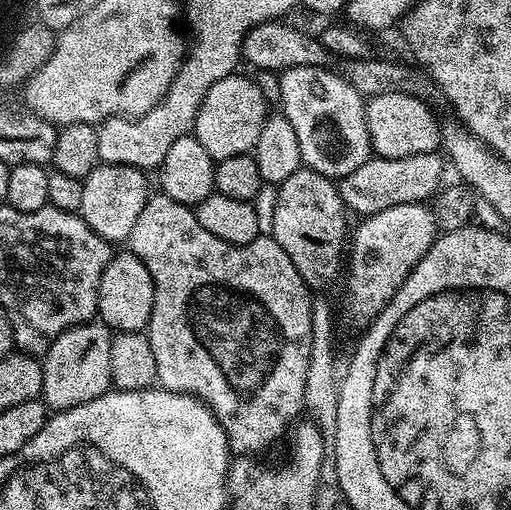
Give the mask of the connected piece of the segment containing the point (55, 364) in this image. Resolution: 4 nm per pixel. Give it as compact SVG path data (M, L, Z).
M93 320L87 324L72 326L62 332L42 355L42 392L40 398L49 411L69 410L78 404L86 404L108 393L112 386L110 376L110 344L113 331Z

